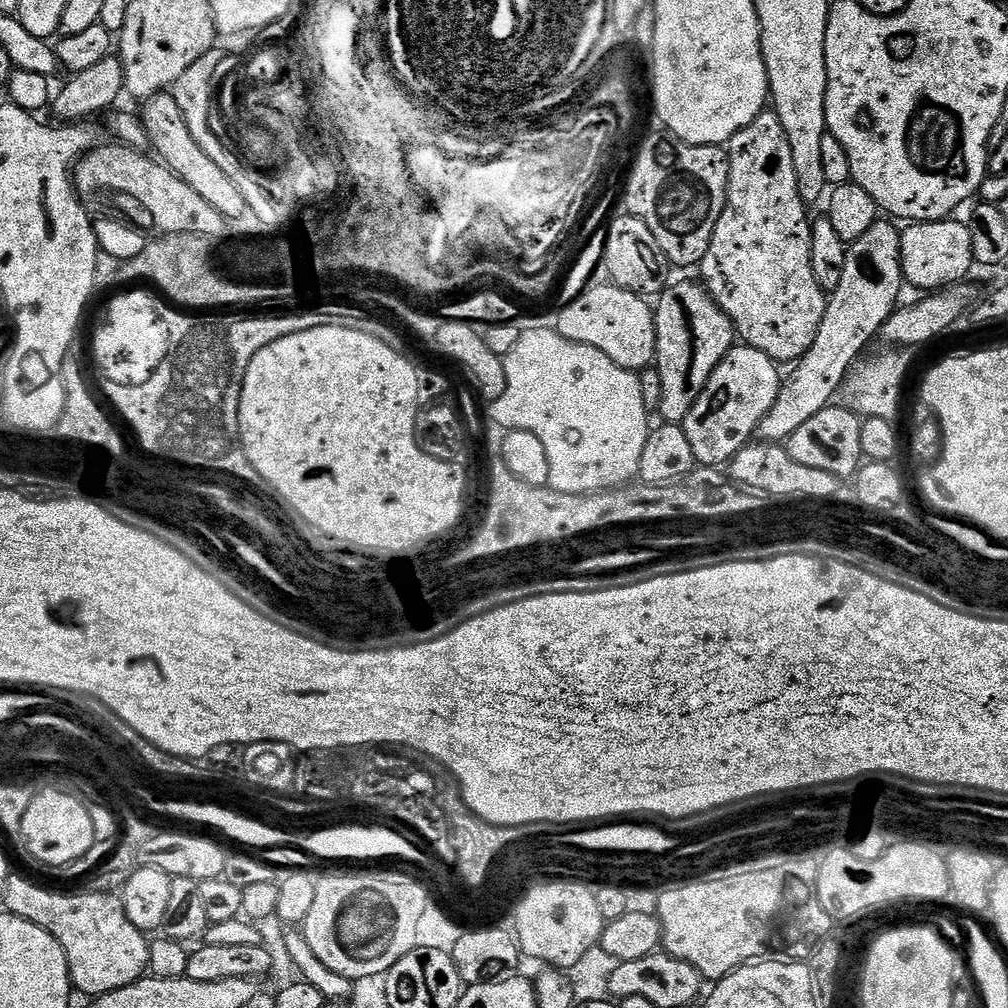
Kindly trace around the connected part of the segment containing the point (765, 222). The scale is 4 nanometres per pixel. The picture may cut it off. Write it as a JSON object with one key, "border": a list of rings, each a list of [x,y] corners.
{"border":[[[774,110],[761,112],[750,126],[746,126],[730,141],[732,179],[728,205],[714,230],[710,250],[698,265],[703,281],[716,303],[723,309],[741,337],[751,347],[762,350],[770,359],[799,361],[806,355],[820,332],[828,300],[818,282],[812,265],[812,226],[798,188],[798,170],[794,170],[794,150],[790,138]]]}

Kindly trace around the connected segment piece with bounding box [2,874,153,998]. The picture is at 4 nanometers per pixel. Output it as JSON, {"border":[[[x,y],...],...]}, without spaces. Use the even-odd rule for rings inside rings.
{"border":[[[11,875],[8,881],[8,895],[3,897],[7,911],[13,916],[21,916],[45,928],[55,940],[64,947],[68,959],[68,969],[72,975],[72,987],[77,993],[85,992],[88,998],[105,996],[108,992],[122,990],[134,982],[145,979],[152,963],[152,947],[149,937],[130,920],[124,909],[123,899],[110,893],[55,892],[52,888],[43,888],[32,880]]]}

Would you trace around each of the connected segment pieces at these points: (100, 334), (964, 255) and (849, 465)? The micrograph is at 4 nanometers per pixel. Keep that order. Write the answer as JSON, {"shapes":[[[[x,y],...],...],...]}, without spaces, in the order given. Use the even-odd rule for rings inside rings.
{"shapes":[[[[132,290],[121,291],[121,296],[109,302],[108,313],[92,336],[92,356],[106,386],[146,382],[160,370],[160,360],[170,342],[170,332],[162,320],[164,314],[150,302],[150,290],[128,291]]],[[[956,218],[909,223],[900,233],[900,245],[902,246],[904,279],[911,287],[913,284],[916,288],[928,288],[924,290],[949,288],[951,284],[967,281],[968,271],[974,268],[976,254],[972,249],[972,228],[969,225],[959,224]]],[[[836,407],[818,410],[814,418],[802,422],[802,426],[798,426],[798,430],[794,430],[794,434],[788,437],[786,447],[794,462],[802,462],[802,466],[810,466],[810,470],[826,470],[835,472],[841,478],[852,478],[862,467],[863,423],[855,411],[852,413],[848,408]]]]}

